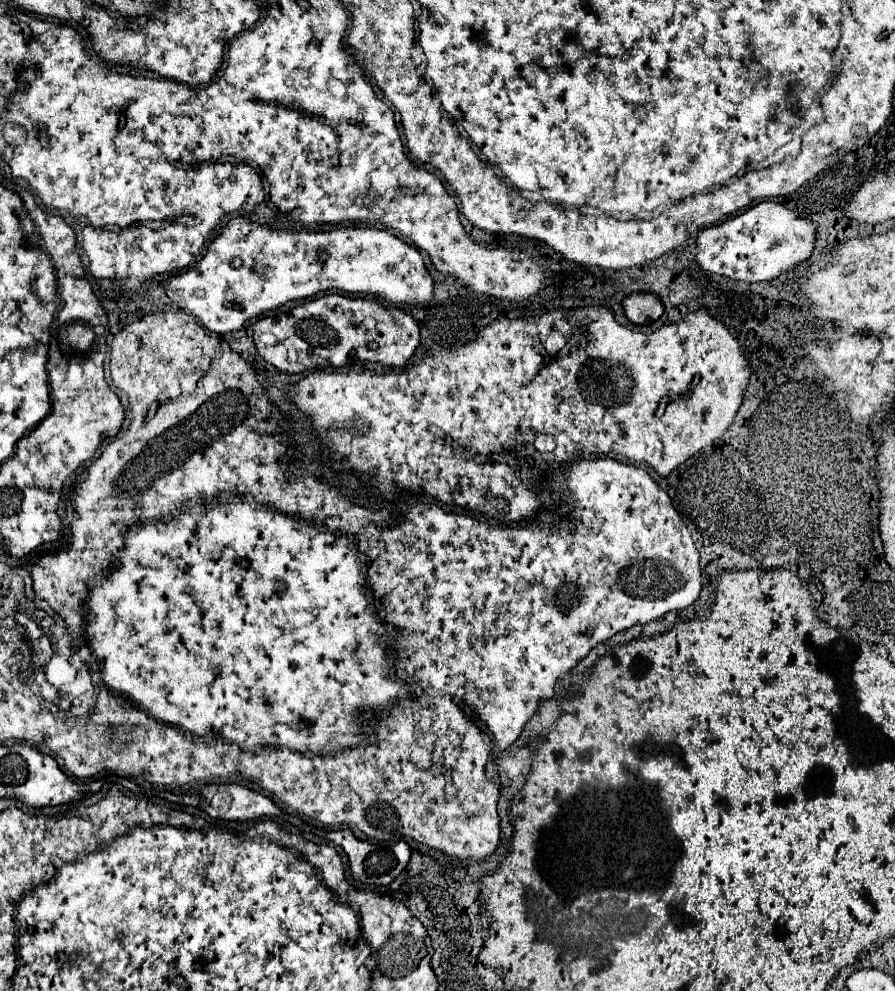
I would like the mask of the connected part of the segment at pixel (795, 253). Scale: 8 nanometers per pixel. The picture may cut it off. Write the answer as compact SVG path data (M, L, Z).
M762 201L738 217L732 217L720 225L706 227L696 237L696 261L714 274L746 283L772 281L774 271L768 265L790 265L790 269L810 259L816 243L816 225L804 217L798 217L782 203Z

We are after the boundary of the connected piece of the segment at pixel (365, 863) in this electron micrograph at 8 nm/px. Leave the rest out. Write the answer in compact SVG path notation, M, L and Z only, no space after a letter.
M350 829L330 831L328 839L346 851L352 875L358 881L372 885L392 883L406 869L410 859L410 847L406 841L390 845L372 845L354 837Z

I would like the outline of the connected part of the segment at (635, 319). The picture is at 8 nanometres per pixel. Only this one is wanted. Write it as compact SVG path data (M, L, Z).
M632 293L622 301L624 313L626 317L634 323L634 325L646 325L656 321L664 307L660 303L660 299L654 293Z

